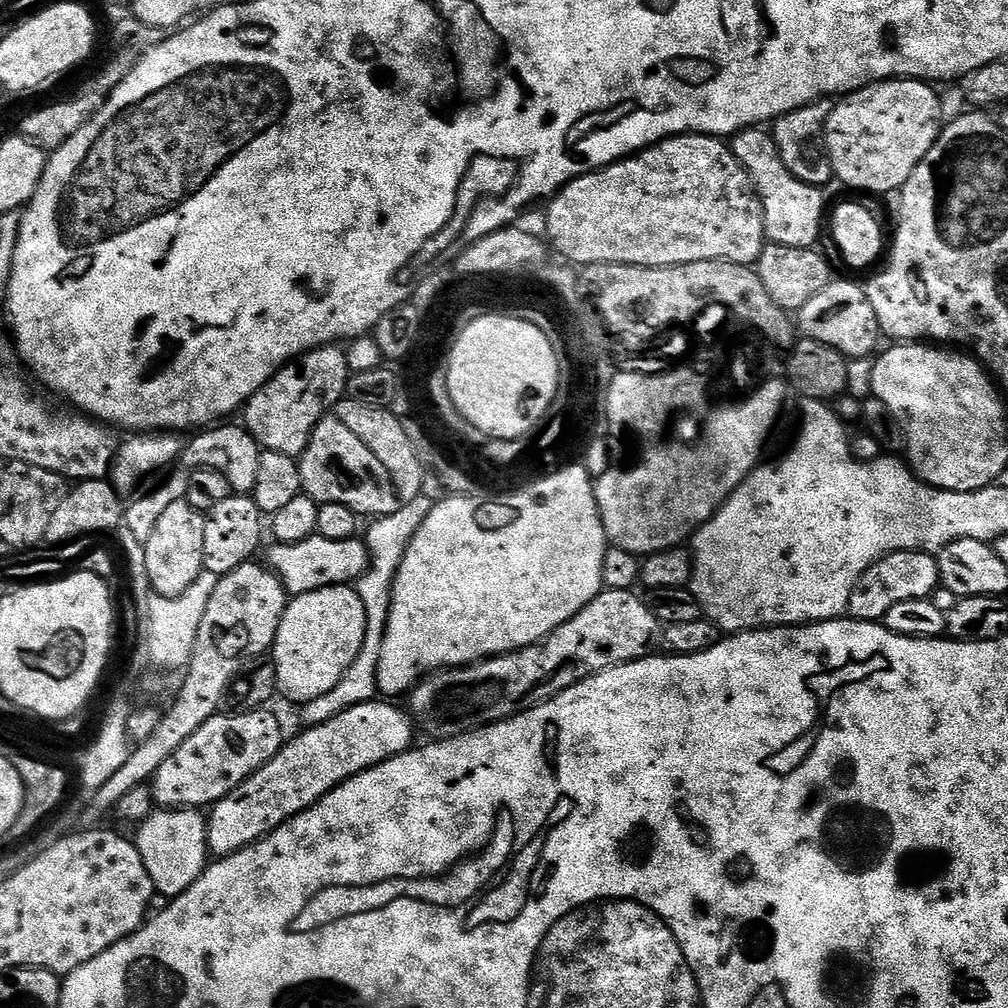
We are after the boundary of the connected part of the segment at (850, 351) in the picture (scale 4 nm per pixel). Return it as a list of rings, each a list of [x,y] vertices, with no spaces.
[[[833,279],[832,283],[826,286],[826,290],[814,294],[814,298],[810,298],[810,302],[800,308],[798,319],[799,331],[807,339],[822,342],[838,350],[848,360],[871,357],[881,347],[879,344],[882,333],[878,318],[874,314],[874,306],[870,306],[870,298],[863,287],[852,280]]]

